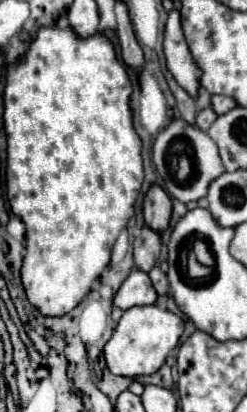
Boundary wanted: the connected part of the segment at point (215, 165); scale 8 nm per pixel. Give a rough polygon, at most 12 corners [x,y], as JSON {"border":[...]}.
{"border":[[171,121],[153,143],[165,189],[205,197],[225,171],[199,127]]}

